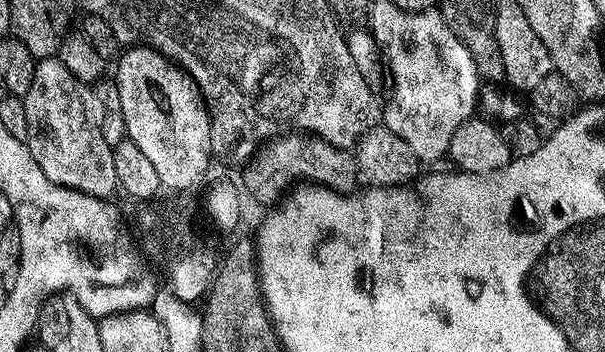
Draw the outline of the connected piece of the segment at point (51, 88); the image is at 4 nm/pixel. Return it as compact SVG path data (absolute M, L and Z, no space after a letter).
M58 58L39 59L34 64L32 85L23 98L23 103L28 119L28 137L25 144L30 148L36 165L44 169L44 177L48 177L48 181L52 181L58 187L67 187L97 199L109 200L110 194L119 190L114 149L108 145L108 141L104 141L102 132L104 112L93 90L87 84L76 81L76 77L72 77L72 73L64 69Z

